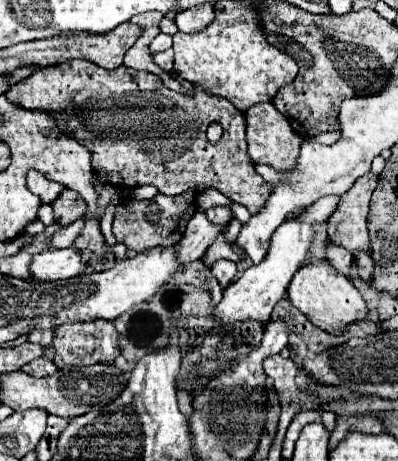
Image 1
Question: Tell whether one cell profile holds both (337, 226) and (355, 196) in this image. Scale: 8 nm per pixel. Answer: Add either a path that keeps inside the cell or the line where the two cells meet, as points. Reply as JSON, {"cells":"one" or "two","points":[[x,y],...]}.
{"cells":"one","points":[[342,226]]}

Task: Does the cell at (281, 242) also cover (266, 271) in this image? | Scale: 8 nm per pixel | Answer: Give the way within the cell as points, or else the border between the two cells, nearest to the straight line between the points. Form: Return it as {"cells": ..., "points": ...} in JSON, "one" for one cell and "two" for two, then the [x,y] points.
{"cells":"one","points":[[279,257]]}

